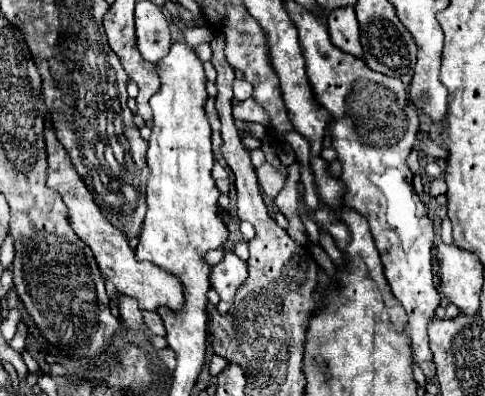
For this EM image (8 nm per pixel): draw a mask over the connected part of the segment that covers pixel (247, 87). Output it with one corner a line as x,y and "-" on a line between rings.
235,80
233,82
233,94
235,94
235,100
246,100
251,97
253,93
253,87
247,80

